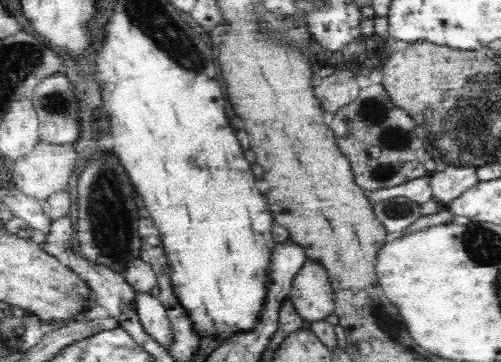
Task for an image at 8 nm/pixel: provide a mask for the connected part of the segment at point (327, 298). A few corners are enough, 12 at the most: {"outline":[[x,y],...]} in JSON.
{"outline":[[306,259],[289,299],[308,323],[335,314],[327,271]]}

